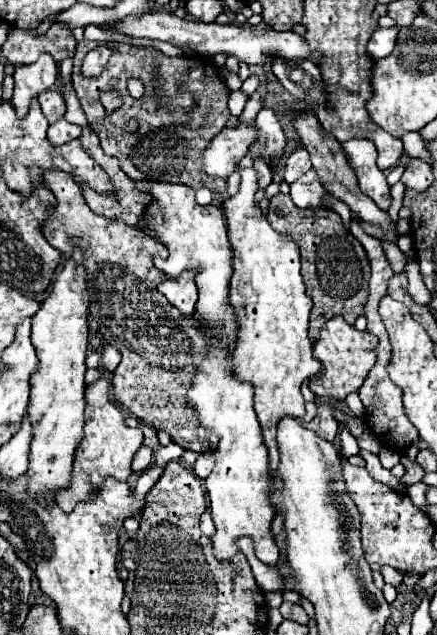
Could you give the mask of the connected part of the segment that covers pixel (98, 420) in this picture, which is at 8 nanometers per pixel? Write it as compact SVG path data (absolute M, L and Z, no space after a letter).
M99 378L97 382L87 386L85 400L87 400L85 426L83 426L85 434L79 442L79 448L75 450L71 484L57 492L57 504L63 512L71 512L77 502L87 500L87 496L95 488L99 488L107 476L113 476L119 482L125 482L131 474L131 460L143 444L141 428L129 428L125 424L127 410L121 404L115 404L111 396L111 386L105 378Z

